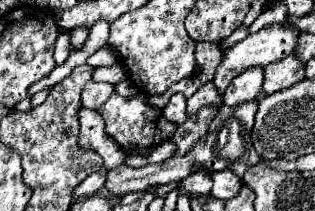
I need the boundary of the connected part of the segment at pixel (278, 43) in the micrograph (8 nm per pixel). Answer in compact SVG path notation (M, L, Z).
M269 25L269 27L263 27L259 29L257 33L251 33L247 39L243 39L241 43L237 43L235 47L227 49L219 67L217 67L217 73L215 73L215 87L219 91L219 95L223 95L227 91L227 85L231 83L231 79L235 79L237 75L241 75L245 69L251 69L251 67L265 67L269 63L277 63L279 59L285 59L287 55L295 53L297 49L297 39L299 39L299 33L297 31L291 31L291 29L285 29L283 25Z

